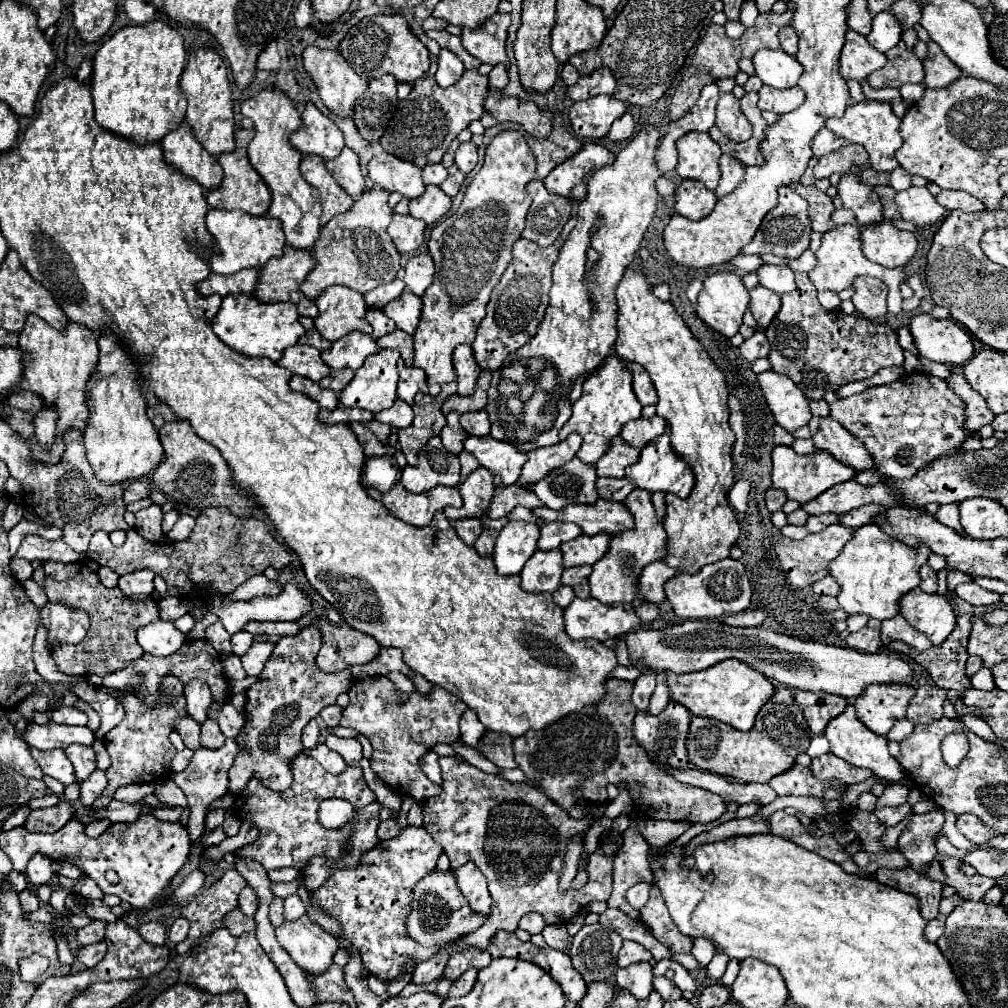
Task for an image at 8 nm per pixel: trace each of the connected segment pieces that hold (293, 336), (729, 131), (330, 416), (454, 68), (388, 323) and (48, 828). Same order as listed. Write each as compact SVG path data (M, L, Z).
M227 295L223 297L219 313L211 319L211 329L225 345L241 355L279 361L283 351L295 345L305 331L297 317L295 303L261 303L251 295Z
M723 93L719 97L715 125L733 141L747 141L753 133L751 123L739 109L739 99L735 99L731 93Z
M337 407L333 411L321 409L319 411L319 421L323 423L349 423L349 421L371 421L375 415L365 409L347 409L347 407Z
M441 49L441 53L437 57L439 57L439 69L435 73L435 81L439 87L451 87L455 81L459 81L465 67L463 67L461 59L447 49Z
M369 309L365 319L367 319L367 323L373 325L373 333L371 333L371 335L373 335L375 339L379 339L379 337L395 331L395 323L393 323L383 311L379 311L379 309Z
M61 799L59 805L55 805L55 807L31 811L29 819L25 821L25 827L31 829L31 831L53 833L53 831L61 829L73 815L75 815L75 805L65 801L65 799Z

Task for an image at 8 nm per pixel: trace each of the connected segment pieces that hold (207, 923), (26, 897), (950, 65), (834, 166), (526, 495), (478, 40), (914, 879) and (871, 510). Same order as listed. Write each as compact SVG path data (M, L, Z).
M227 869L221 879L193 897L181 909L181 915L189 919L191 929L187 939L177 945L177 953L191 951L201 937L223 927L223 915L229 913L229 909L237 907L237 895L245 885L247 883L235 869Z
M23 889L19 893L19 901L21 901L21 905L23 905L23 909L27 913L33 913L33 911L39 909L39 899L37 899L37 895L35 895L33 889Z
M929 41L927 45L929 45L929 55L923 61L923 67L925 67L923 85L929 89L949 87L953 81L957 81L961 77L959 67L951 59L945 57L945 53L939 49L939 45L935 45L933 41Z
M845 143L835 153L821 157L819 163L813 167L813 175L815 179L823 179L833 173L845 173L851 167L867 167L867 151L863 149L863 145Z
M495 477L495 495L493 495L493 503L491 503L487 515L491 519L499 519L499 517L505 517L517 505L523 505L527 509L535 509L535 507L541 507L543 503L539 501L539 497L531 489L521 487L519 483L505 487L505 485L501 485L499 477Z
M497 13L475 31L463 29L461 43L481 63L489 63L489 65L503 63L509 67L507 49L505 49L509 25L511 25L511 17Z
M881 867L881 869L875 871L875 879L883 885L889 885L889 887L895 887L899 891L915 895L921 903L921 911L923 911L925 919L935 919L937 917L943 883L931 881L931 879L919 875L911 867L905 867L905 869Z
M865 505L865 507L859 507L855 511L849 511L849 513L843 513L841 515L841 523L849 525L849 527L863 527L865 523L871 523L871 515L875 517L875 513L885 513L885 507L879 509L879 505Z

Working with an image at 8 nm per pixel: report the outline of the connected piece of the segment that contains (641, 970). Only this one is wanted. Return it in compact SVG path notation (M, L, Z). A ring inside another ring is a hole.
M635 963L617 969L617 985L627 989L635 999L645 999L653 991L653 971L649 963Z

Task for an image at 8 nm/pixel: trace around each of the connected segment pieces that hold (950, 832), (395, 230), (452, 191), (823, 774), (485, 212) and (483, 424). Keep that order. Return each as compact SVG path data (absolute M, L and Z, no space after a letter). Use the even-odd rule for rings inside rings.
M941 809L945 815L945 823L942 833L948 838L949 842L955 847L963 850L974 851L976 845L966 839L956 828L956 815L950 811Z
M395 213L393 221L389 225L389 235L391 235L399 253L411 253L423 243L425 227L427 225L421 219Z
M457 171L455 175L449 175L439 187L441 187L449 197L455 197L457 191L459 191L459 187L461 187L461 183L463 183L463 179L465 179L465 175L463 175L461 171Z
M825 753L811 761L811 771L817 779L841 779L845 785L859 783L871 777L871 769L857 769L833 753Z
M517 129L501 131L487 145L483 165L467 187L459 209L431 231L427 245L435 261L435 281L421 297L421 321L413 335L413 365L425 371L431 397L441 391L443 383L457 379L451 359L453 349L475 339L475 331L485 317L489 295L511 263L513 243L521 237L531 205L525 185L535 179L535 165L535 155L525 135Z
M469 411L461 415L461 427L469 435L487 435L489 433L489 415L487 411Z

